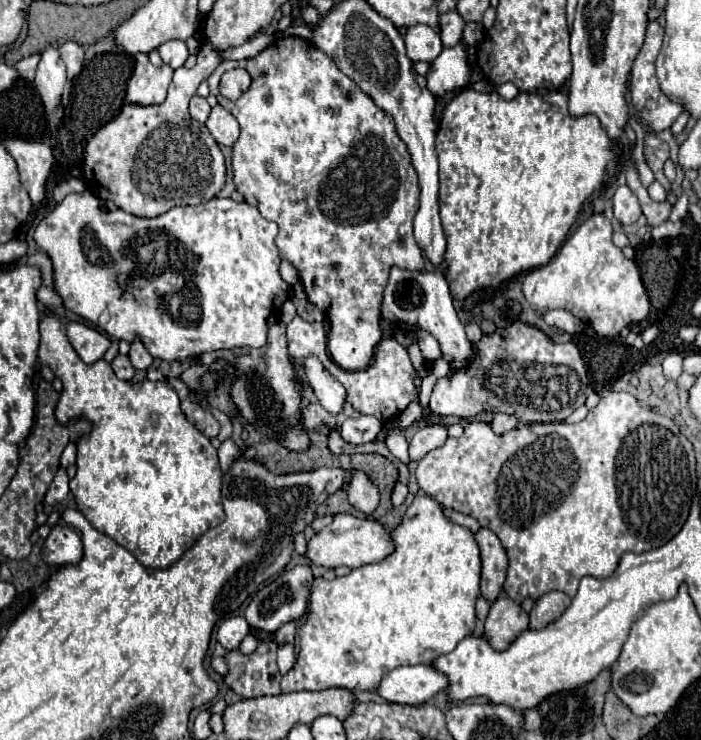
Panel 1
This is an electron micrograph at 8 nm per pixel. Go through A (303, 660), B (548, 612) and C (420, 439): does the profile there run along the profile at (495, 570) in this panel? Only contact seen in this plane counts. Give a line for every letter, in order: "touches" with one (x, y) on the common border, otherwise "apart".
A: touches (480, 562)
B: apart
C: apart

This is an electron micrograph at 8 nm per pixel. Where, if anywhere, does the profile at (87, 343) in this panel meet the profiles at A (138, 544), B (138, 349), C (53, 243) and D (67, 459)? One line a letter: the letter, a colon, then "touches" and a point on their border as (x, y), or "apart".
A: touches (76, 350)
B: apart
C: touches (102, 332)
D: apart

